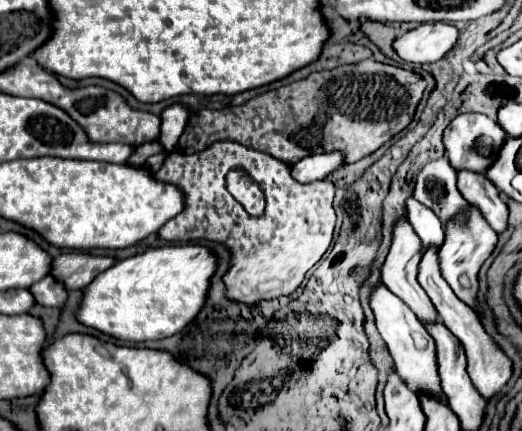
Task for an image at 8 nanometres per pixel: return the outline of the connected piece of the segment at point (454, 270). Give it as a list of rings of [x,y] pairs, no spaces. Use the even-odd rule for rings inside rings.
[[[472,208],[470,212],[470,226],[464,226],[460,222],[450,222],[446,224],[446,240],[440,248],[440,270],[444,280],[450,284],[450,288],[456,292],[456,296],[466,302],[468,306],[476,308],[478,312],[486,310],[486,304],[480,302],[478,298],[478,272],[482,268],[482,264],[486,262],[486,258],[492,254],[492,250],[496,248],[498,242],[498,234],[494,234],[494,230],[490,230],[490,226],[486,226],[486,222],[482,222],[482,214],[478,214],[478,210]],[[466,274],[472,282],[472,288],[464,288],[460,284],[460,276]]]

